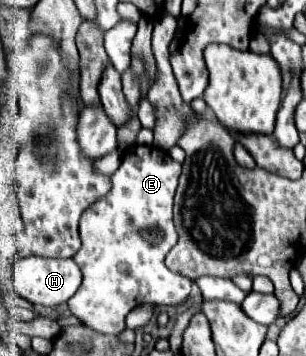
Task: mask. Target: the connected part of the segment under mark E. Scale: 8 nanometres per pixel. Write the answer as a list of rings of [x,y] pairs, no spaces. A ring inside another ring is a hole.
[[[131,145],[123,153],[119,169],[111,175],[111,193],[81,215],[79,233],[83,245],[73,259],[83,273],[83,283],[67,303],[71,313],[95,333],[119,335],[125,329],[127,313],[141,303],[181,305],[195,283],[204,289],[204,299],[227,299],[233,303],[245,299],[247,293],[229,279],[212,276],[189,279],[165,267],[163,259],[177,239],[173,227],[173,197],[179,175],[181,163],[173,161],[167,151]],[[143,231],[159,233],[161,241],[149,243],[143,239]]]

